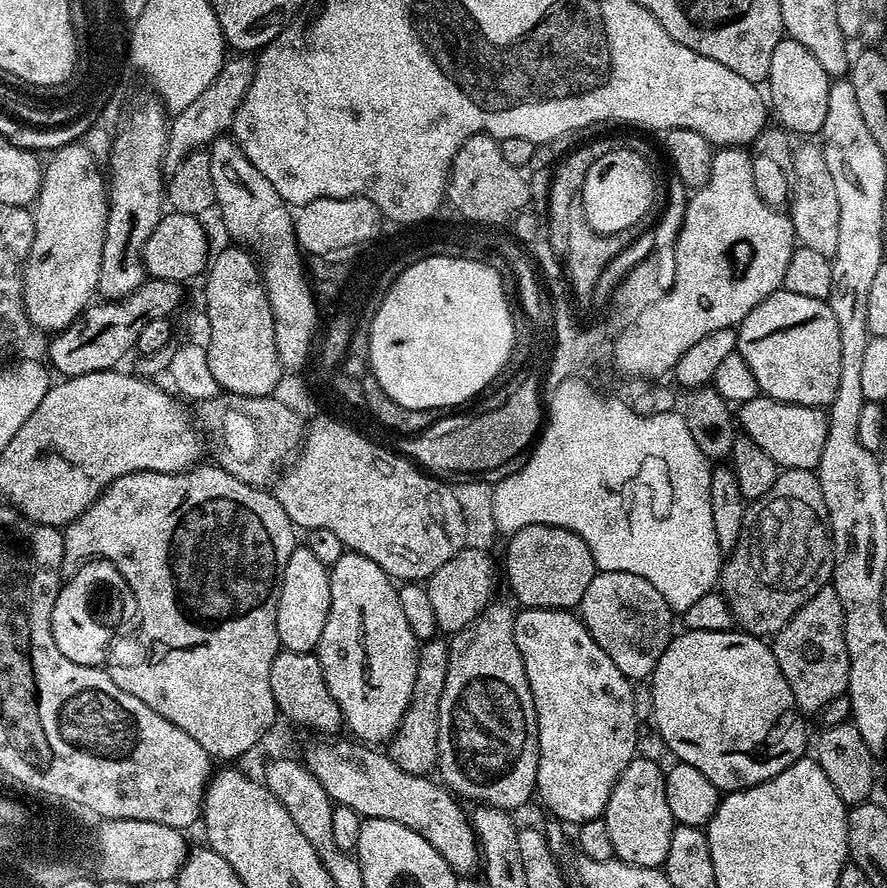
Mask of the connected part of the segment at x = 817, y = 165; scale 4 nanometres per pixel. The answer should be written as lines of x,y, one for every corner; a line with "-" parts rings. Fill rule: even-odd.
816,142
797,143
792,153
792,229
803,247
831,257
838,250
838,189
834,186
830,169
826,167
823,147
819,143
812,143

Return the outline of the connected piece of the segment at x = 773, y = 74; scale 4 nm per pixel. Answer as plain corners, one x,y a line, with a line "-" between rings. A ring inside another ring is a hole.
785,38
774,46
774,58
770,58
770,74
766,81
766,96
771,111
789,133
797,132
800,138
812,138
823,133
826,122
826,98
830,77
822,70
818,58
802,46
802,42

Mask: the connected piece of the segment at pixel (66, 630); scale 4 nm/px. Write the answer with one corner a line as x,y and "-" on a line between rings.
85,560
79,570
61,583
52,611
54,643
62,654
66,654
66,658
70,658
70,662
98,668
108,660
108,647
114,639
112,624
123,629
131,625
137,616
134,594
118,569
109,560

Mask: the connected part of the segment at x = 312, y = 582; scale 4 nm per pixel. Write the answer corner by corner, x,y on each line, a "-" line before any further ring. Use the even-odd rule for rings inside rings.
298,546
286,562
284,580
280,584
280,597
276,611
276,633
281,649
289,652
315,653
318,638
322,638
322,626
330,610
330,572
307,546

